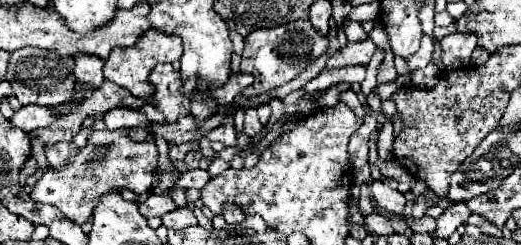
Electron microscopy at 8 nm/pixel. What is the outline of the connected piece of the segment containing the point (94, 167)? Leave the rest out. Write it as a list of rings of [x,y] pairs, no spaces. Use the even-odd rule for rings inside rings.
[[[125,128],[119,130],[99,130],[89,136],[89,142],[81,152],[71,160],[69,168],[63,172],[49,170],[43,174],[35,188],[31,190],[31,200],[51,204],[59,208],[69,220],[75,224],[89,222],[93,218],[93,210],[99,204],[99,198],[115,188],[129,188],[137,190],[135,186],[141,182],[141,190],[137,194],[143,194],[151,190],[153,174],[157,170],[157,146],[153,138],[147,138],[143,142],[133,142],[127,136]]]

